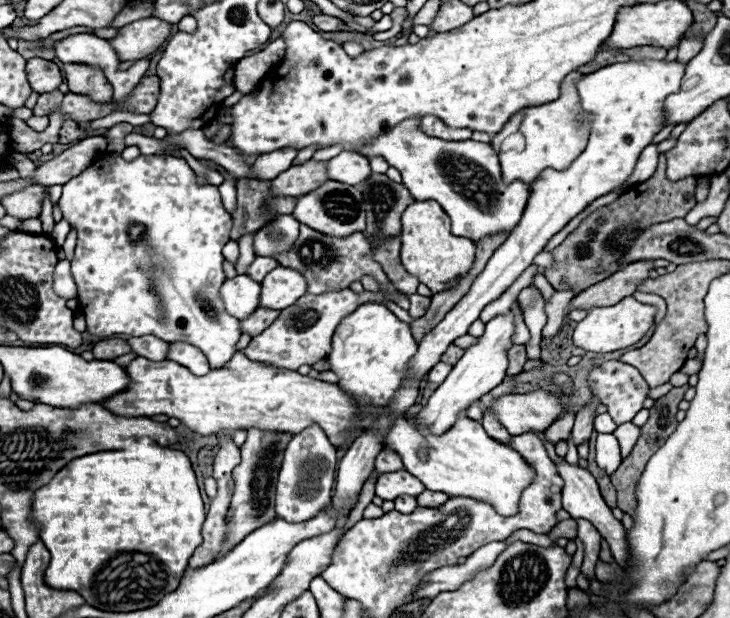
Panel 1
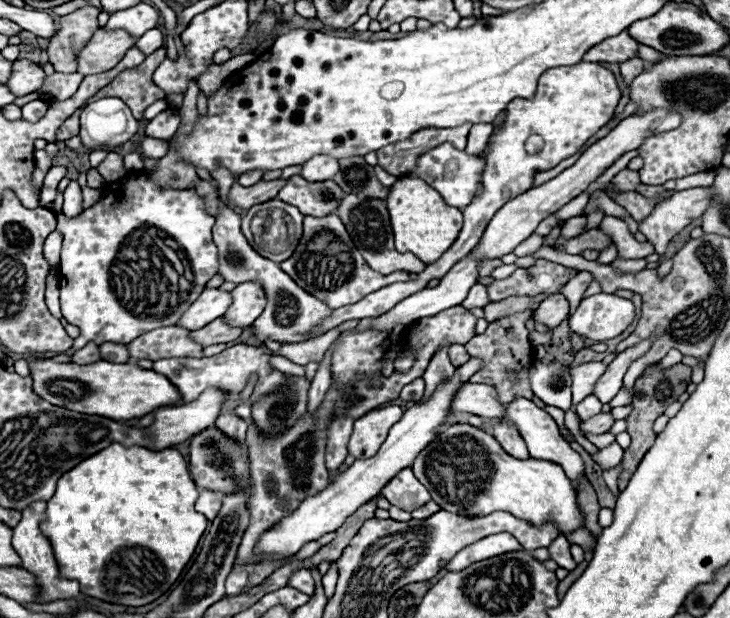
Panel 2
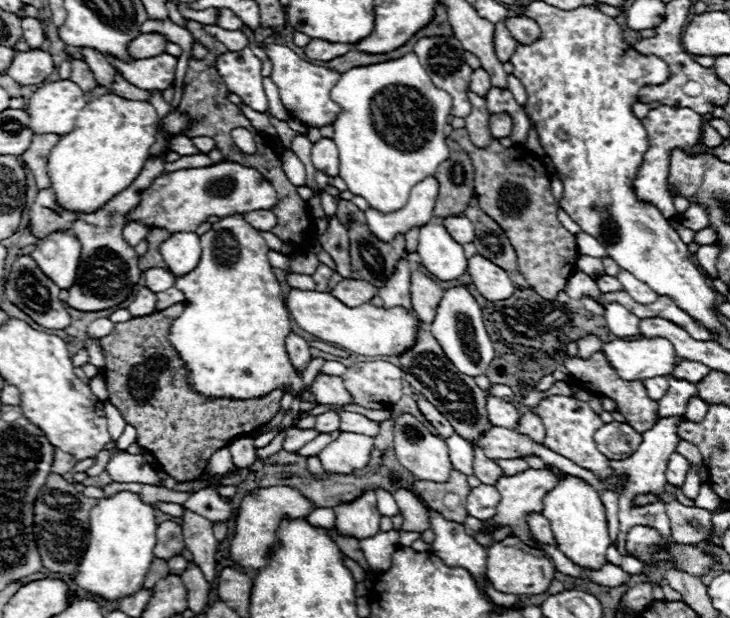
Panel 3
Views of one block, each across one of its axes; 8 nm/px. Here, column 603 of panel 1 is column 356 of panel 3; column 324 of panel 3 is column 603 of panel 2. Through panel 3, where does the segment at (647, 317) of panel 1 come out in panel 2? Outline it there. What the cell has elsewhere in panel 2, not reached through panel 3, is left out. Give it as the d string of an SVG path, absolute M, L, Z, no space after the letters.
M594 294L580 302L570 314L572 332L586 340L606 342L620 336L634 320L634 304L616 294Z

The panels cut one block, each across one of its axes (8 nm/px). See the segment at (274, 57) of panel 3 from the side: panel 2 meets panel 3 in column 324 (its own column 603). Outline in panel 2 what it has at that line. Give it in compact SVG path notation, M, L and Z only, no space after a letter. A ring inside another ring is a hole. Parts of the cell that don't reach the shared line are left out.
M578 62L574 66L560 66L544 72L538 82L538 90L534 98L514 98L508 108L502 124L494 130L490 138L490 148L486 154L486 170L482 176L482 186L484 190L480 192L478 198L474 198L466 208L464 208L464 226L460 230L458 240L452 244L448 252L436 262L426 266L426 270L418 276L418 280L410 282L396 282L386 288L380 288L378 292L368 294L364 300L348 306L348 308L336 308L328 320L320 324L320 332L312 336L320 336L334 326L352 320L352 318L370 318L370 316L380 316L388 312L394 304L400 300L412 296L420 288L426 288L428 280L444 276L456 260L462 260L482 238L488 222L492 220L494 212L502 208L504 202L512 200L512 196L520 196L520 192L526 192L528 188L534 186L534 176L536 172L546 172L558 166L562 160L570 158L572 154L578 152L578 148L594 136L614 114L614 108L618 106L620 100L620 88L614 78L614 74L606 68L602 68L598 62ZM540 136L542 138L542 148L536 152L530 152L530 138Z

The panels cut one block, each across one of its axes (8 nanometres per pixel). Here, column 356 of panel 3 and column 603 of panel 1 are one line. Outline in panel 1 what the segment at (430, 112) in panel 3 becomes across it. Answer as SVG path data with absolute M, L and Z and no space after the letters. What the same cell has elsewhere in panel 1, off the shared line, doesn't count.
M628 60L628 62L616 62L610 66L604 66L596 72L584 74L578 82L576 82L576 90L580 96L580 106L586 114L592 116L590 120L590 136L588 136L588 144L586 150L572 162L572 166L568 170L556 172L556 170L544 170L538 174L538 178L532 182L532 194L528 198L528 206L522 214L522 220L518 224L518 228L506 238L506 242L492 254L492 258L488 260L486 268L476 276L476 280L472 282L468 294L446 314L446 318L428 334L424 336L424 340L418 346L416 356L410 360L408 368L412 370L414 378L424 378L430 368L434 364L440 362L440 356L444 354L444 348L448 348L456 338L464 336L468 332L468 326L478 320L482 308L492 302L498 300L518 278L520 274L534 264L534 258L544 250L544 246L550 242L550 238L554 234L558 234L574 216L578 216L590 202L594 202L596 198L612 192L614 188L618 188L620 184L624 184L630 174L634 172L636 160L640 156L640 152L652 144L654 136L662 130L664 126L664 100L670 94L676 94L680 90L680 80L684 76L684 68L686 64L678 62L678 60Z

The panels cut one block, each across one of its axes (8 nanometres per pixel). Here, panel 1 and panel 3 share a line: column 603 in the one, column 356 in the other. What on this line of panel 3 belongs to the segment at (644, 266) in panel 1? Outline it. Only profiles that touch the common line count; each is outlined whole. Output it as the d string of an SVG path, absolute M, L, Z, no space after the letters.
M344 278L340 284L336 284L336 288L332 290L332 296L336 296L340 302L348 304L348 306L356 306L356 304L366 304L376 296L376 288L364 280L352 280L352 278Z

